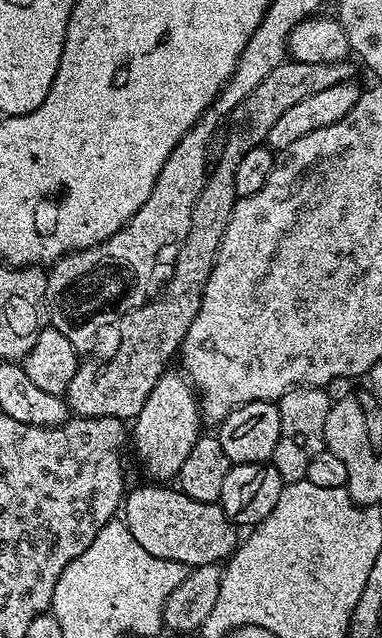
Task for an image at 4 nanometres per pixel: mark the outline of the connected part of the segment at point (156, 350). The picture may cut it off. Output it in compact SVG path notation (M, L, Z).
M287 60L280 64L280 68L272 68L272 73L262 83L256 84L256 88L252 88L240 104L236 104L228 119L230 131L226 134L222 155L207 173L200 196L196 196L196 204L192 208L192 228L188 228L188 236L184 236L184 244L178 249L178 259L172 267L174 275L166 291L158 299L155 297L147 305L119 314L113 322L100 328L92 349L79 361L76 376L72 376L72 384L68 384L64 395L66 405L77 417L137 418L140 408L144 408L144 400L148 400L148 392L156 388L156 380L166 373L171 365L170 357L179 353L192 320L196 320L196 312L200 312L202 289L214 267L234 203L239 199L236 168L240 165L240 159L252 152L252 148L265 143L268 132L272 132L272 124L276 124L276 120L280 120L280 115L288 112L292 104L304 100L304 96L324 92L337 82L351 81L355 75L350 65L349 61L304 64Z

